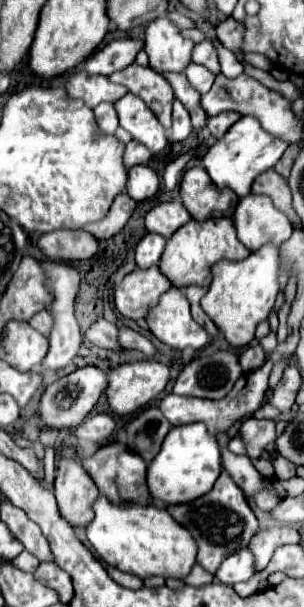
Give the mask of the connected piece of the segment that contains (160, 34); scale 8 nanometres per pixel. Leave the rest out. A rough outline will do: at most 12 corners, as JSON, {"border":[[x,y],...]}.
{"border":[[169,19],[145,29],[149,67],[183,71],[193,41]]}

